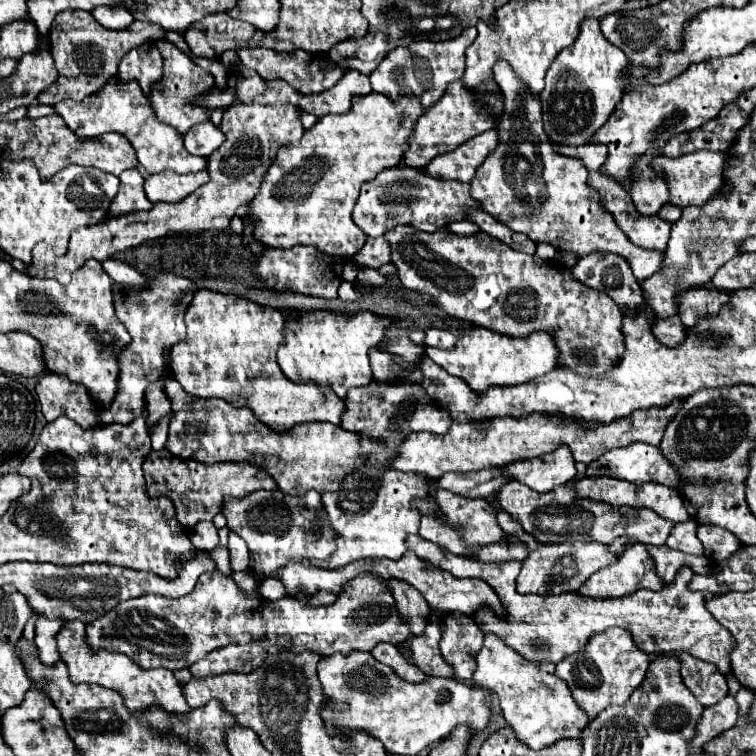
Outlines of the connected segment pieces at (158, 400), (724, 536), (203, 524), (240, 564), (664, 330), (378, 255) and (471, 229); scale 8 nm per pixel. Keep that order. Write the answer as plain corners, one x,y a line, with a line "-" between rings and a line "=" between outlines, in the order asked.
163,376
161,380
157,380
153,386
147,386
147,392
145,392
145,402
147,402
147,428
151,430
165,414
171,412
171,402
167,400
167,396
163,394
163,384
165,384
165,378
=
703,524
697,530
697,538
701,540
701,544
705,548
705,556
709,560
717,560
717,562
729,558
731,554
735,554
741,548
737,536
723,530
721,526
=
201,521
197,523
189,534
189,538
195,548
211,551
219,544
218,529
212,521
=
229,532
229,554
231,554
231,568
235,572
247,570
247,566
249,566
249,550
247,550
245,540
241,536
237,536
235,532
=
671,316
671,318
665,318
665,320
657,318
657,322
653,324
653,334
665,346
677,346
687,336
683,324
679,322
679,316
=
381,236
381,238
367,238
365,246
359,250
359,254
355,254
355,258
351,258
351,262
355,262
359,268
381,268
383,264
387,264
391,260
391,246
389,242
=
469,220
451,222
445,228
449,230
449,234
455,234
455,236
471,236
471,234
479,232
479,226
475,226
475,222
469,222

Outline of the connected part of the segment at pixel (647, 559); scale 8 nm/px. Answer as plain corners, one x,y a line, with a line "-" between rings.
641,544
631,546
619,562
595,572
577,592
587,598
623,598
637,590
661,590
663,582
655,574
655,562

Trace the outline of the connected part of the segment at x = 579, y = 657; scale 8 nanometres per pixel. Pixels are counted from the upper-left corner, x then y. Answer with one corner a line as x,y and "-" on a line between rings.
611,628
593,634
585,650
581,650
579,654
563,658
557,664
555,674
567,682
575,702
587,712
589,720
593,720
607,706
625,704
629,700
631,692
643,682
649,662
651,662
649,654
645,654
635,646
631,632
623,628

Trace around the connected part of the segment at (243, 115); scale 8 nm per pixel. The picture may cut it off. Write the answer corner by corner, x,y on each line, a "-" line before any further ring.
243,70
243,76
235,78
235,82
229,82
237,88
235,104
223,114
221,132
225,134
225,142
215,154
209,158
209,176
211,180
195,190
189,198
183,202
167,204
159,202
147,212
139,214
127,214
121,218
107,218
95,226
83,226
73,232
67,258
75,262
75,270
81,268
87,260
107,260
117,252
123,252
127,248
141,246
143,242
157,240
165,236
167,232
195,232
195,230
225,230
229,228
231,216
235,210
259,192
259,186
263,182
263,176
267,174
269,166
273,164
279,146
299,142
303,136
303,124
301,114
309,112
315,116
325,114
347,114
351,108
353,96
367,96
371,92
369,76
349,70
335,86
329,90
323,90
323,94
299,94
295,88
291,88
283,80
263,80
253,70

